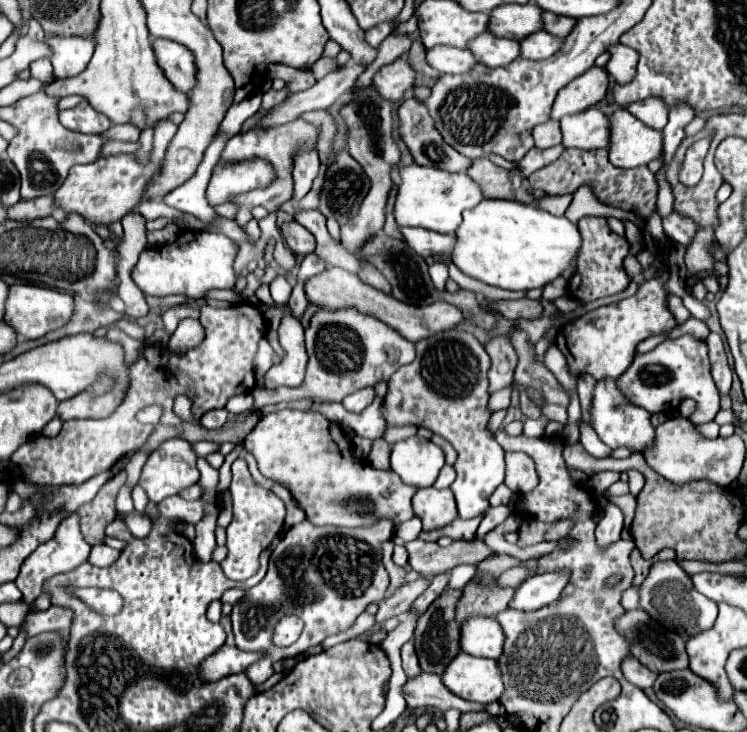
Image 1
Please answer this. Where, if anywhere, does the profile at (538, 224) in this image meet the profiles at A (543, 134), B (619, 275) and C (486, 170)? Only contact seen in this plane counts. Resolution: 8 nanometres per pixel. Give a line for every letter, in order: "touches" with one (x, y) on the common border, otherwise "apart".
A: apart
B: touches (581, 241)
C: touches (510, 199)

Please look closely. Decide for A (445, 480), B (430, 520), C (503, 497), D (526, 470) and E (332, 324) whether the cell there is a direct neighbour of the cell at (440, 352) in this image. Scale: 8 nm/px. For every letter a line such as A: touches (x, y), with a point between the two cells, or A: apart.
A: touches (455, 476)
B: touches (455, 501)
C: touches (492, 492)
D: touches (504, 466)
E: touches (405, 363)

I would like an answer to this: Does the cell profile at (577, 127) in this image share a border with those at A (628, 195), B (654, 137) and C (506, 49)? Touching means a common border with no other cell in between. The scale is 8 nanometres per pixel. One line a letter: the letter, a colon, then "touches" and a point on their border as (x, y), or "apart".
A: touches (586, 149)
B: touches (608, 131)
C: apart

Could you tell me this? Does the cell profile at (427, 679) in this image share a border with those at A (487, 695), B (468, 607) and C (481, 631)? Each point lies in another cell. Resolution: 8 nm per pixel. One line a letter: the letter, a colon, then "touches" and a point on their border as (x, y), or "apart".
A: touches (457, 695)
B: apart
C: apart

